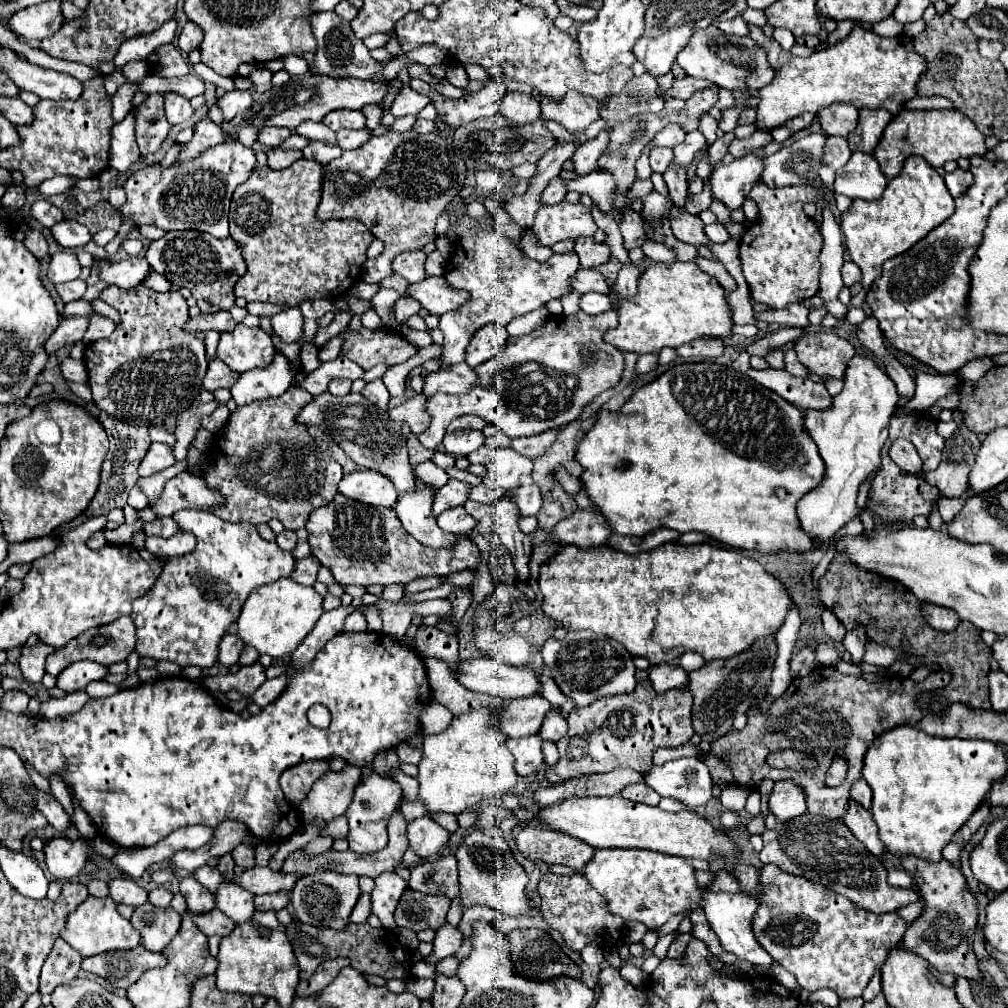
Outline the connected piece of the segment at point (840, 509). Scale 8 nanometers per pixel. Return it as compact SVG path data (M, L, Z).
M856 354L846 368L844 390L836 396L832 410L804 412L806 428L820 448L820 456L826 462L824 482L820 490L808 492L798 502L798 518L802 528L828 542L850 518L860 516L856 508L858 486L880 466L880 450L888 438L888 422L896 410L898 394L892 378L880 370L870 356Z

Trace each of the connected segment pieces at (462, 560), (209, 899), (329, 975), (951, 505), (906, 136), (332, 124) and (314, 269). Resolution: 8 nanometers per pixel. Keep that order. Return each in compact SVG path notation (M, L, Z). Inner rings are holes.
M338 494L330 504L316 508L308 520L312 554L326 566L334 580L346 584L408 584L422 576L444 576L462 570L476 570L480 564L480 550L468 536L458 536L450 548L428 548L416 542L402 526L392 508L368 506Z
M184 878L180 882L180 892L188 902L188 912L192 914L206 914L216 908L214 894L194 878Z
M336 958L336 960L328 960L324 962L308 980L300 980L298 988L296 988L296 994L298 996L314 996L314 994L320 994L336 976L342 968L350 966L350 960L348 958Z
M966 494L960 496L960 498L946 498L946 496L942 496L938 500L938 510L942 514L942 520L944 522L952 522L958 516L958 512L962 510L964 502L966 502Z
M904 110L904 114L892 118L884 130L882 142L874 150L874 158L880 162L880 168L888 178L898 176L904 168L904 160L910 156L922 156L928 164L938 168L948 160L970 158L974 154L986 154L984 134L958 110Z
M334 110L332 114L326 114L322 124L326 124L330 130L338 132L342 128L366 128L366 118L364 114L358 110Z
M298 160L284 170L270 170L268 166L254 168L250 178L240 184L230 204L230 236L238 242L248 272L236 284L236 296L248 302L272 302L282 306L298 306L304 300L328 298L334 300L338 294L344 296L352 290L362 272L366 250L374 236L370 230L356 220L318 220L316 210L322 196L324 168L316 160Z

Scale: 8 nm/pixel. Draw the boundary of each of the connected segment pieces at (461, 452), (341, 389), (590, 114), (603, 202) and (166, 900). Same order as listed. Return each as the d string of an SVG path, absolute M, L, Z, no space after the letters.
M456 430L444 436L444 448L454 458L468 456L484 444L484 434L480 430Z
M334 378L330 384L328 384L328 390L334 394L334 396L346 396L350 392L350 386L352 386L352 380L348 378Z
M570 90L564 102L548 102L548 98L542 98L542 116L556 120L570 134L580 134L596 122L600 118L600 108L600 102L580 94L578 90Z
M592 172L592 174L580 176L576 180L570 180L568 186L570 186L570 190L580 190L580 192L588 194L602 214L612 214L614 196L616 196L616 184L614 184L612 174Z
M158 886L158 888L154 888L152 892L150 892L150 904L154 904L154 906L160 906L160 908L168 908L170 906L170 902L172 902L172 892L170 890L166 890L164 886Z

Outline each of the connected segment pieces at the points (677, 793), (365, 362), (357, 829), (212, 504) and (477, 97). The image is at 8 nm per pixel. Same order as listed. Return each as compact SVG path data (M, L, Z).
M678 758L662 766L652 764L642 774L642 782L656 794L674 798L688 808L704 806L712 798L712 778L700 758Z
M350 326L342 332L344 344L342 354L356 362L362 370L368 370L376 364L388 364L396 366L400 362L406 362L410 356L418 352L416 346L412 346L406 338L392 330L352 330Z
M370 774L366 776L352 798L352 804L346 810L346 818L350 822L350 834L348 834L348 842L350 842L350 850L358 852L358 854L372 854L378 852L386 846L388 842L388 820L392 816L392 812L400 806L402 802L402 788L396 780L392 778L384 778L380 774Z
M180 472L166 482L160 500L150 508L154 508L158 516L172 516L176 510L184 508L212 510L212 508L222 508L224 504L226 500L220 494L220 490L210 488L202 478L190 472Z
M410 78L408 86L418 94L426 94L436 106L438 118L454 128L484 116L494 116L500 110L500 98L506 94L506 84L500 78L488 80L480 92L466 94L462 98L444 98L418 78Z

